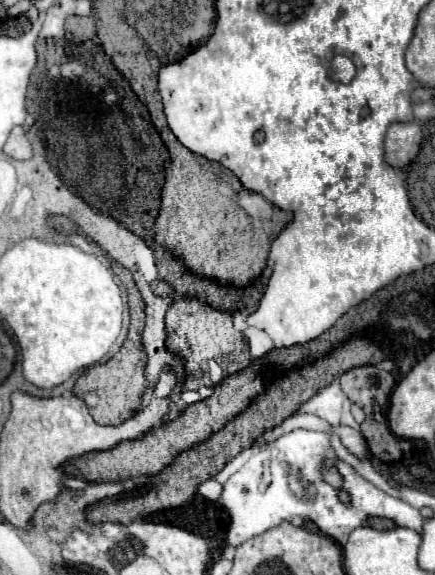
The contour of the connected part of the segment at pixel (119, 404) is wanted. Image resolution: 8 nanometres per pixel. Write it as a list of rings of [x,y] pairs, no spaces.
[[[111,259],[111,267],[113,267],[112,275],[115,275],[115,283],[119,286],[119,293],[126,293],[127,303],[129,303],[129,311],[131,311],[131,325],[129,325],[129,333],[127,339],[123,343],[123,347],[107,361],[107,363],[99,363],[93,365],[87,373],[83,373],[77,383],[73,393],[81,399],[89,399],[89,397],[99,397],[99,405],[89,405],[89,411],[93,415],[93,419],[101,425],[121,425],[123,421],[131,419],[141,401],[143,401],[143,393],[147,389],[147,377],[145,377],[145,365],[147,365],[147,355],[143,351],[143,343],[141,343],[141,333],[145,327],[145,303],[141,299],[141,293],[131,277],[131,273],[119,265],[117,261]]]

